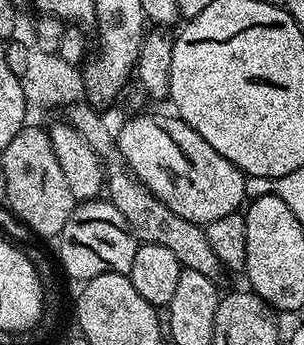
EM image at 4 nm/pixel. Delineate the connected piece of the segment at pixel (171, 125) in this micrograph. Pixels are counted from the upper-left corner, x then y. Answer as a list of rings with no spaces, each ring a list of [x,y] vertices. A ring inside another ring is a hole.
[[[146,113],[124,122],[122,130],[117,130],[116,152],[127,170],[164,207],[197,225],[205,227],[216,219],[224,219],[224,215],[239,212],[247,200],[246,174],[212,151],[181,117],[169,116],[153,117]]]

